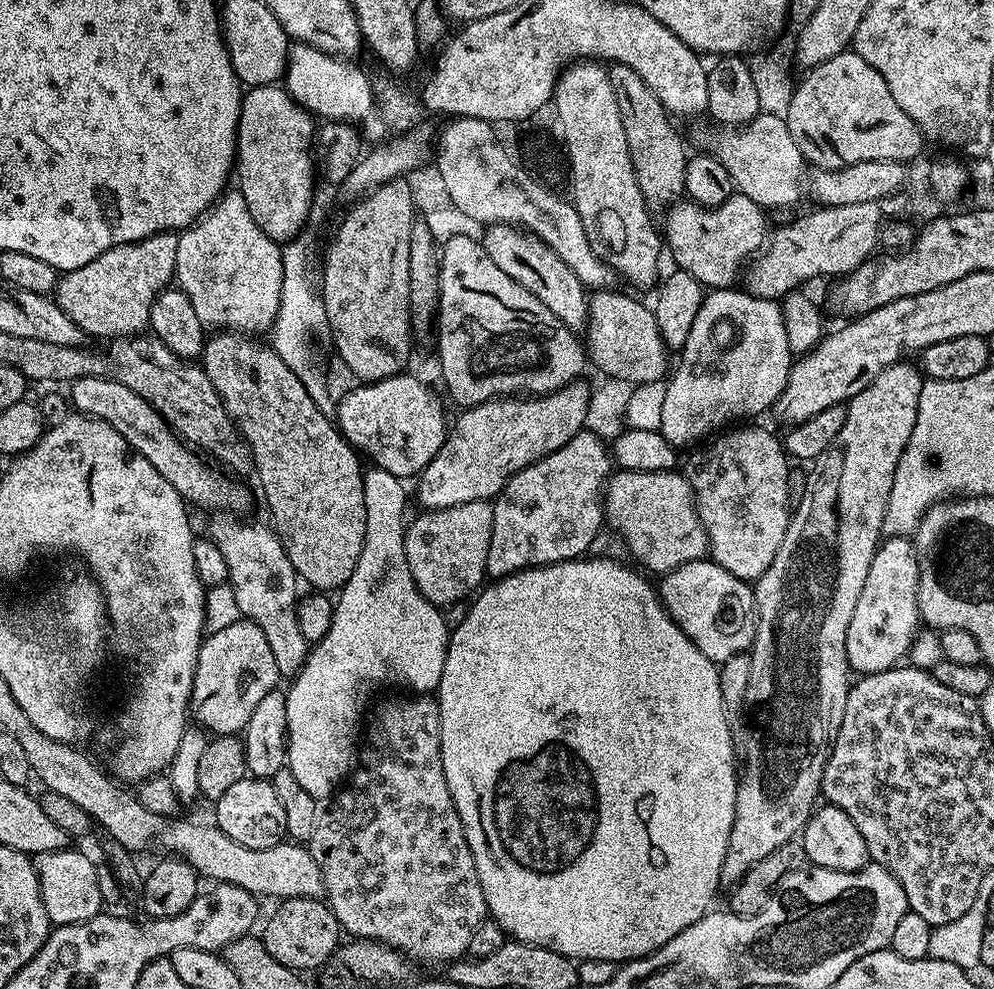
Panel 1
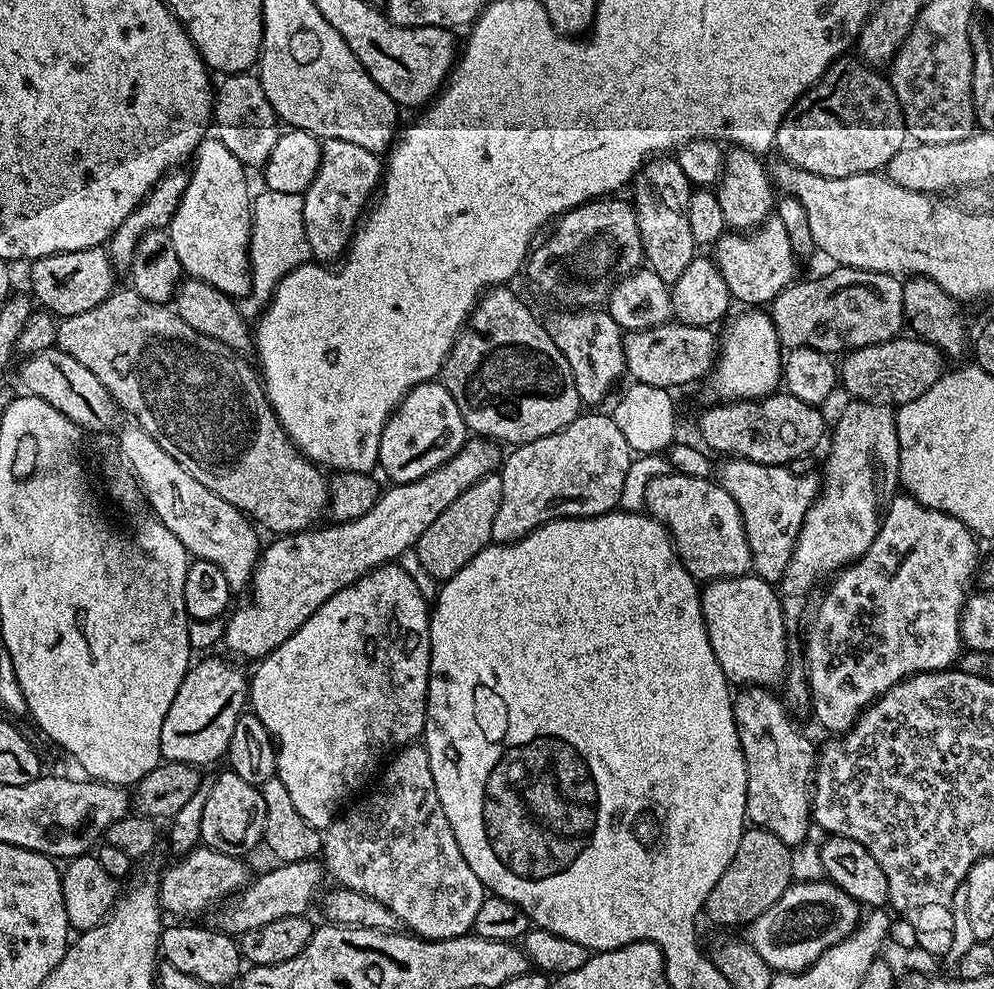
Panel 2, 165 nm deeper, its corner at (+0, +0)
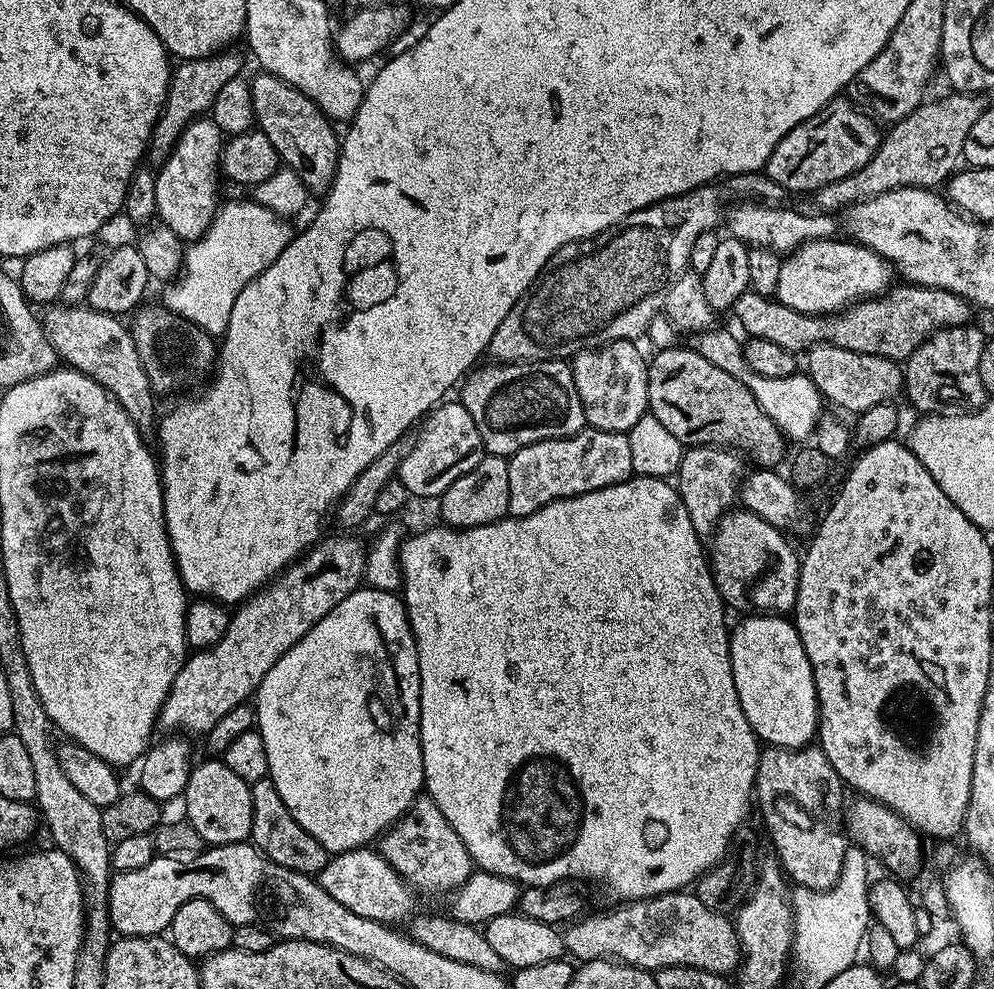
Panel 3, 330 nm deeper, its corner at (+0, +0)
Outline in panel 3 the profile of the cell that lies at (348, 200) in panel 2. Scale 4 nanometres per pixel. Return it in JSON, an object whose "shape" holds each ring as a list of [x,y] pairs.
{"shape":[[[263,70],[257,71],[256,77],[250,80],[250,98],[254,102],[255,127],[266,138],[270,138],[274,150],[278,150],[281,161],[300,176],[301,182],[309,193],[327,193],[340,157],[341,137],[336,136],[333,125],[323,110],[306,94],[294,86],[282,82],[274,74]]]}

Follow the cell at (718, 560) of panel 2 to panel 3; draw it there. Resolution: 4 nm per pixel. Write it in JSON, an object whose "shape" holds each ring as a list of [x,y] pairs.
{"shape":[[[729,510],[724,513],[720,518],[720,523],[716,525],[716,531],[711,537],[710,543],[712,543],[712,548],[710,544],[710,567],[712,569],[712,577],[716,583],[716,589],[718,594],[722,599],[724,599],[725,605],[729,609],[732,608],[748,608],[744,610],[755,610],[760,614],[788,614],[795,609],[796,606],[796,595],[798,594],[798,574],[800,573],[800,556],[798,552],[792,549],[792,544],[787,540],[785,533],[781,529],[770,526],[770,522],[766,522],[762,518],[758,518],[758,514],[747,510]]]}

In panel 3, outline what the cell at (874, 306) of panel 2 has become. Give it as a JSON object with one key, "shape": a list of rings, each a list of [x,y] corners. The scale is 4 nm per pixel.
{"shape":[[[907,282],[898,284],[878,296],[857,300],[839,312],[823,314],[790,310],[790,306],[773,297],[749,290],[733,302],[730,312],[736,315],[737,322],[748,331],[751,339],[775,342],[777,346],[797,354],[816,344],[833,344],[897,362],[907,361],[908,356],[914,354],[914,350],[918,350],[918,346],[928,340],[936,329],[967,324],[973,319],[973,305],[958,294],[950,294],[950,290]]]}

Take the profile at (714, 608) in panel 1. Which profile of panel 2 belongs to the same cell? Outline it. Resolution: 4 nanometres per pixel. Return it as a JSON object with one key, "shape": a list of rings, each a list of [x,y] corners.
{"shape":[[[749,574],[705,583],[700,605],[714,658],[718,658],[729,685],[776,686],[781,683],[789,667],[788,636],[784,633],[786,617],[782,597],[769,581]]]}

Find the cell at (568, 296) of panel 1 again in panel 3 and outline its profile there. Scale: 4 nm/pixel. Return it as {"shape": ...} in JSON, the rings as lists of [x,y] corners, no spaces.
{"shape":[[[615,340],[599,350],[571,357],[572,377],[589,428],[627,434],[648,412],[648,360],[630,340]]]}

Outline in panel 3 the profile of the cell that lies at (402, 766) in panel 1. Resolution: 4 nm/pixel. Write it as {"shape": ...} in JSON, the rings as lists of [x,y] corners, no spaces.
{"shape":[[[431,798],[416,799],[408,807],[408,813],[379,837],[378,851],[417,893],[429,892],[432,896],[440,896],[443,892],[451,894],[461,888],[474,871],[470,854],[462,838],[458,838],[458,830],[446,822],[442,810],[438,810]]]}

